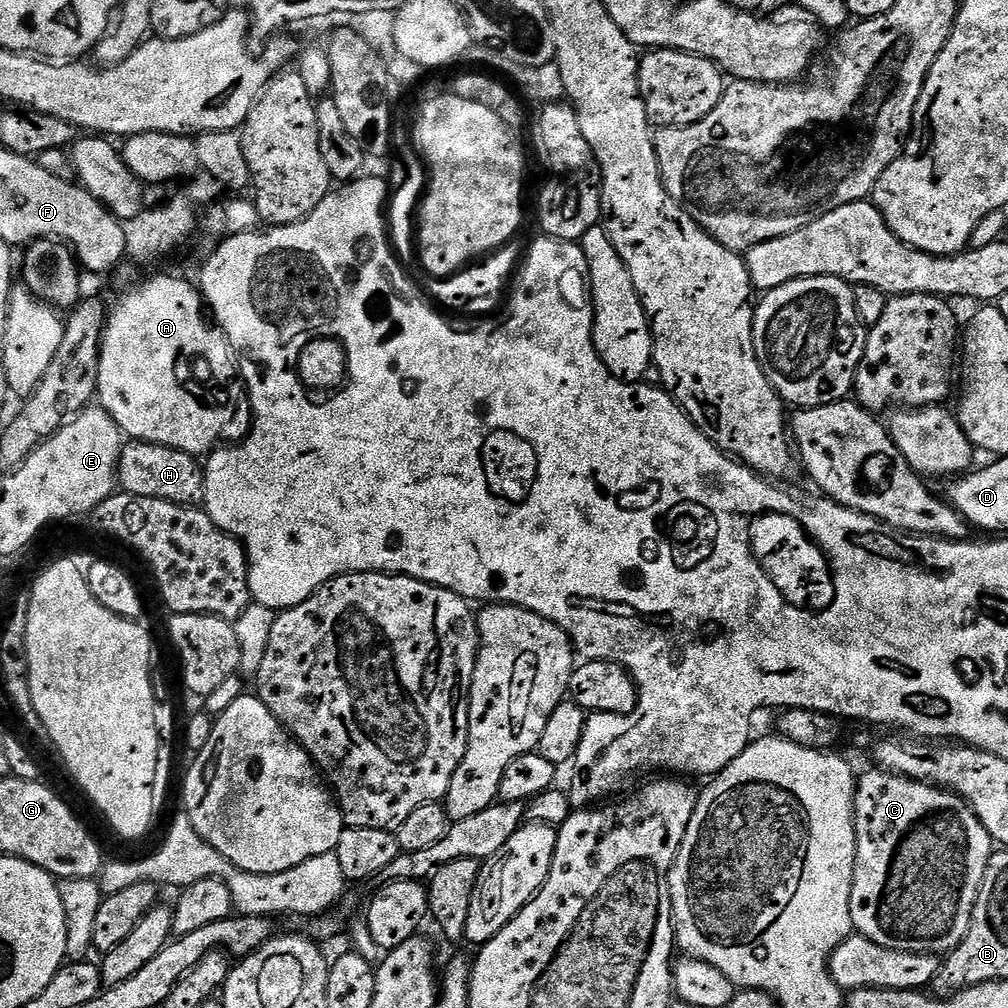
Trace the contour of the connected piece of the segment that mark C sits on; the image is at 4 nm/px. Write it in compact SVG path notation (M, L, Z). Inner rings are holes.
M871 771L865 776L861 775L856 781L856 857L854 858L854 882L850 890L852 927L859 935L870 938L870 942L878 942L878 946L886 946L890 950L935 952L937 954L953 952L964 941L970 930L978 890L982 886L982 878L986 874L994 851L994 841L982 826L979 818L972 813L972 807L955 792L950 792L946 788L937 788L935 784L924 784L920 780L911 780L905 776L895 776L893 772Z

